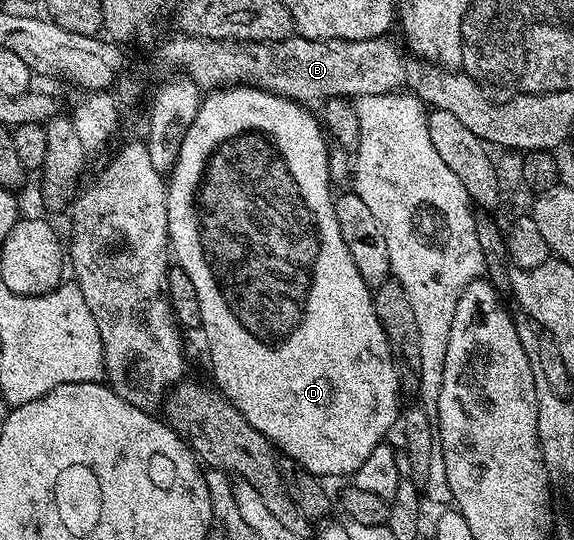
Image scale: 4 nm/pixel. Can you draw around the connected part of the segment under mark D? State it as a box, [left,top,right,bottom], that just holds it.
[167,85,402,479]

